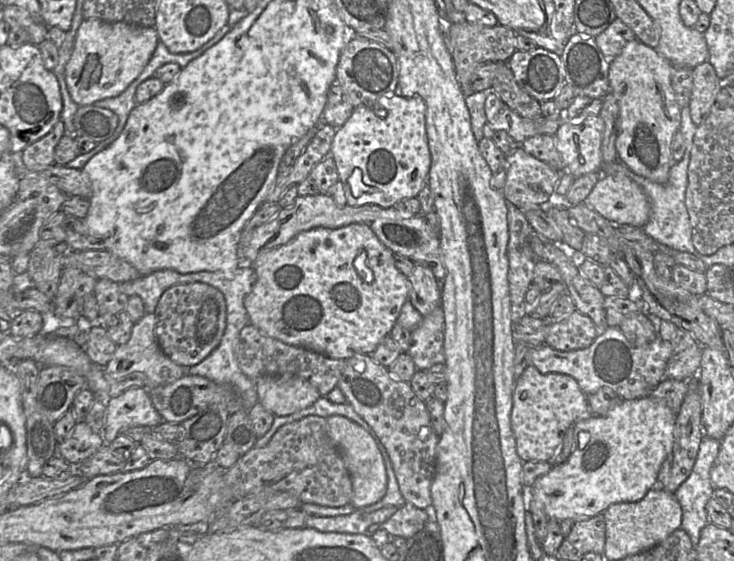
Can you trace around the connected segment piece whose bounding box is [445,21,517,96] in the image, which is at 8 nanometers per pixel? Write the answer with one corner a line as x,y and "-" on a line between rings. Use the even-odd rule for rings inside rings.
468,21
451,23
445,42
452,54
457,81
465,96
475,93
471,86
471,76
481,64
488,62
507,62
516,49
516,33
509,27
497,24
489,27

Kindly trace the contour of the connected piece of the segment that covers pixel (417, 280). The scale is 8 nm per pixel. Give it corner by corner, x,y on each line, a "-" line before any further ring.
415,263
412,274
406,277
410,283
410,302
422,316
428,315
441,305
438,280
430,268

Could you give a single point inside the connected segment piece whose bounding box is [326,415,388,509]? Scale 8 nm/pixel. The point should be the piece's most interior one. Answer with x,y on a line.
363,460

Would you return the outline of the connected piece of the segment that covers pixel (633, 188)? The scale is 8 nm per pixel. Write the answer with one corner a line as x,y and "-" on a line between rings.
623,173
601,175
582,203
614,225
643,227
650,216
646,194

